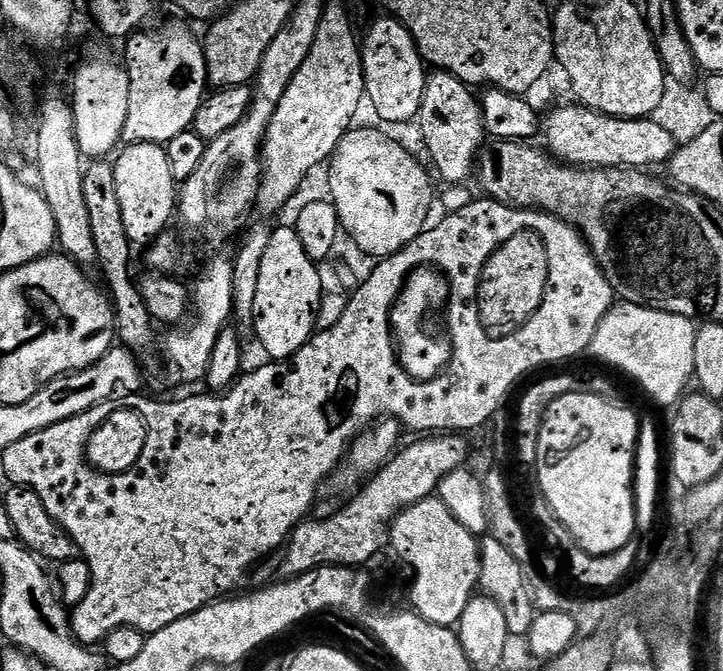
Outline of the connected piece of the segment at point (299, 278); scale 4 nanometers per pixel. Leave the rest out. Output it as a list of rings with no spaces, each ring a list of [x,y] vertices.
[[[295,227],[276,228],[272,233],[270,246],[266,246],[266,254],[262,254],[262,271],[258,273],[258,298],[254,298],[255,339],[260,339],[269,361],[289,360],[302,346],[312,339],[317,331],[316,317],[320,314],[320,302],[325,295],[326,287],[320,281],[317,261],[310,259],[306,250],[302,250],[302,242],[298,242]]]

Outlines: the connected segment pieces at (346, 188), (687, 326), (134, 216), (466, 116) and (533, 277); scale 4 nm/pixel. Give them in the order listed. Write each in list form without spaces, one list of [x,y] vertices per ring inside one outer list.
[[[353,127],[338,142],[328,171],[328,192],[332,205],[340,219],[340,227],[368,256],[383,258],[401,252],[414,238],[418,238],[429,223],[428,211],[434,208],[432,180],[428,177],[429,169],[419,164],[398,141],[376,128]]]
[[[613,303],[611,310],[602,318],[598,330],[592,339],[591,355],[621,368],[632,380],[637,380],[660,404],[675,405],[685,395],[684,387],[693,383],[694,342],[696,341],[697,325],[689,317],[678,314],[666,314],[662,310],[654,310],[637,304]]]
[[[130,144],[123,150],[125,152],[121,151],[114,160],[122,222],[126,222],[126,234],[132,239],[133,245],[148,246],[174,220],[178,208],[178,181],[174,174],[170,174],[170,158],[165,145]]]
[[[439,70],[433,71],[426,82],[426,90],[422,94],[422,106],[418,117],[420,124],[420,136],[424,139],[424,144],[428,147],[428,156],[432,159],[431,167],[440,171],[440,176],[444,182],[464,182],[473,175],[476,167],[476,157],[480,155],[481,148],[486,143],[486,133],[484,130],[484,120],[480,102],[475,92],[469,85],[463,84],[458,77],[449,72]]]
[[[520,231],[487,260],[479,280],[479,320],[489,332],[504,332],[526,323],[545,298],[549,282],[549,255],[541,236],[534,231]]]

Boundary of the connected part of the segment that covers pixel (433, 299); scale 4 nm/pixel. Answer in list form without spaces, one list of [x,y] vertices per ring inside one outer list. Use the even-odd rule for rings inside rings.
[[[431,266],[418,268],[405,281],[404,288],[396,299],[391,313],[393,337],[397,343],[397,356],[401,366],[414,380],[430,381],[447,368],[452,360],[452,344],[426,328],[428,316],[447,303],[451,284],[439,269]]]

